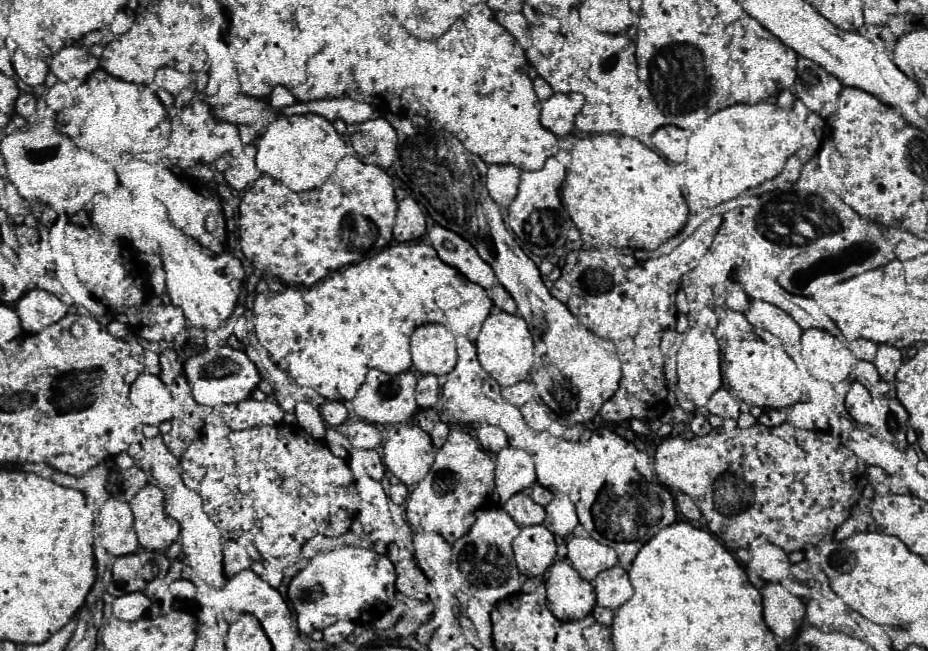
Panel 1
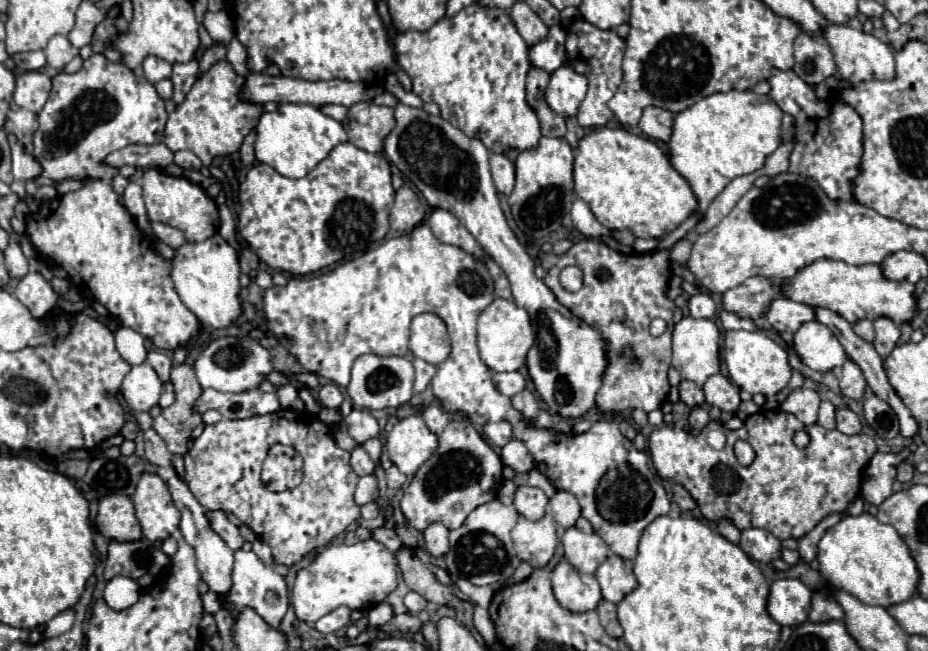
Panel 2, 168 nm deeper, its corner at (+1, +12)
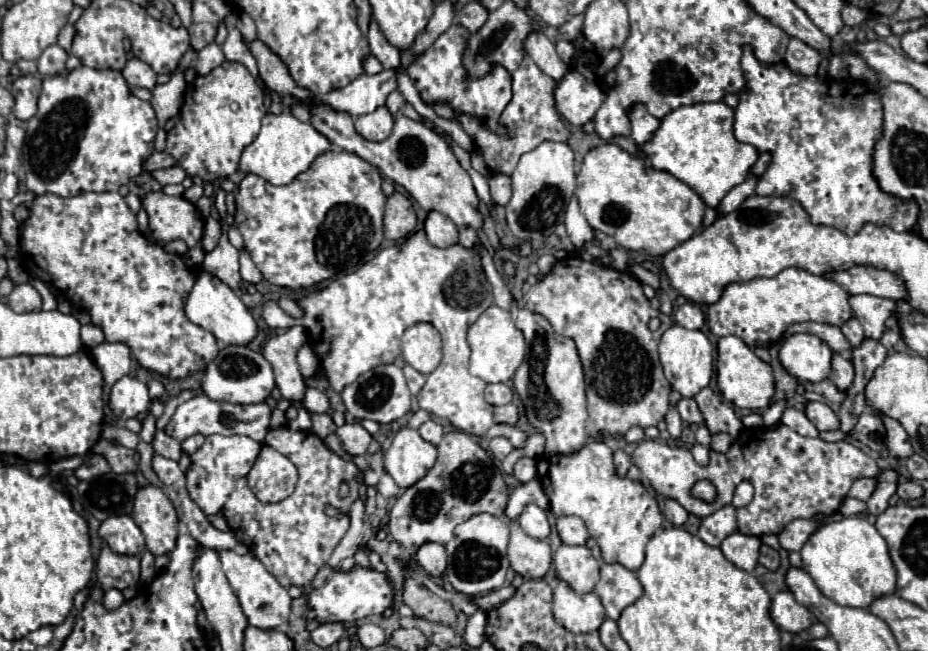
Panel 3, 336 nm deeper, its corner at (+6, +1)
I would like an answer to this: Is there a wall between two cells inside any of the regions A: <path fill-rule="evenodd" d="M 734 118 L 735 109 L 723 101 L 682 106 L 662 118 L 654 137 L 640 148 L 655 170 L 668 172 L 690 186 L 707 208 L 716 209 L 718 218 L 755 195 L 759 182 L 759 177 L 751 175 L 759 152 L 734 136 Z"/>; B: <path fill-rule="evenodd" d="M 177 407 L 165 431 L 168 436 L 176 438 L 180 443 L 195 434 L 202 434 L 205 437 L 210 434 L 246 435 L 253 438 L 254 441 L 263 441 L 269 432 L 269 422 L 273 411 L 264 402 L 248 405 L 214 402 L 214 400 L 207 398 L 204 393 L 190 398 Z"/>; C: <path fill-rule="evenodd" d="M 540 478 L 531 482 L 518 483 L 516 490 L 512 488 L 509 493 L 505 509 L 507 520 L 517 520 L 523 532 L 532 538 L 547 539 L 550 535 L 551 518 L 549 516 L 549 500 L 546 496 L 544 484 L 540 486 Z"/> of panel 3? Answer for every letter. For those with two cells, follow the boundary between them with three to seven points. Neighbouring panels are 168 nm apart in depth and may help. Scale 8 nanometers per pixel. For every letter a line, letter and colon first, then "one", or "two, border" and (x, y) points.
A: two, border (751, 175), (734, 185), (714, 207)
B: one
C: two, border (547, 511), (531, 502), (514, 518)

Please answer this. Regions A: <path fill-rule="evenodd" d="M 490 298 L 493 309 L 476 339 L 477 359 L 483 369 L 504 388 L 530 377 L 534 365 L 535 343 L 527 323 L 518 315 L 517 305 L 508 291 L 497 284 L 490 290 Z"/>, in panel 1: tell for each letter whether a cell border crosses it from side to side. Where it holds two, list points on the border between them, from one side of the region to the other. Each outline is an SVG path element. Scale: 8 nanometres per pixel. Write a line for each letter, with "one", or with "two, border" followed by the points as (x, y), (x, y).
A: two, border (493, 306), (511, 314), (517, 314)

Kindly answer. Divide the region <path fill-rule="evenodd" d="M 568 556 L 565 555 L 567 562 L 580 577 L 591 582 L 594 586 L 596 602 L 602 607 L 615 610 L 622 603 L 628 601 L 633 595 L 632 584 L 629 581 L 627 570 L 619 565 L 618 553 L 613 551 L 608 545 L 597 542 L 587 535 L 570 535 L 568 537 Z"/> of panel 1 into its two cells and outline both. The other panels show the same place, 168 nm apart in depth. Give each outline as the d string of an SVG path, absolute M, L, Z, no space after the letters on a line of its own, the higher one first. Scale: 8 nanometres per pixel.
M584 534L570 535L566 540L569 539L568 556L565 555L565 558L586 581L591 582L600 572L619 565L618 553L608 545Z
M621 565L600 572L591 580L591 584L594 586L597 604L607 609L615 610L633 595L627 570Z

